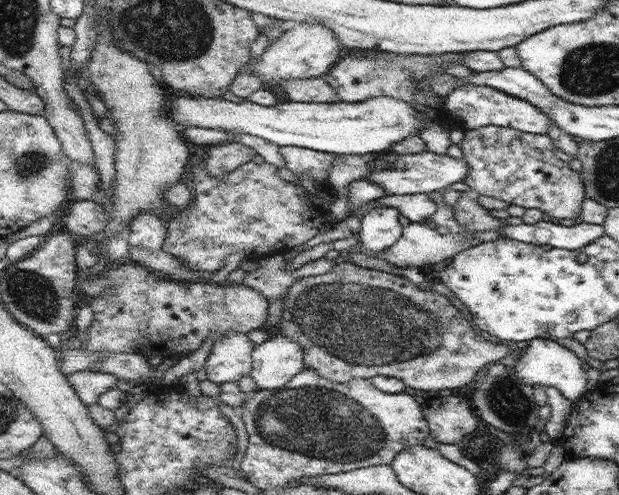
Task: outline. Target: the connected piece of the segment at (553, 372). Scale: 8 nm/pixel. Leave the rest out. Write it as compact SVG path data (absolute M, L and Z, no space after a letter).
M533 338L533 340L529 340L527 344L529 344L529 346L521 352L517 364L513 366L517 378L521 378L521 380L523 380L525 384L529 384L529 386L533 386L533 384L545 384L545 386L557 388L557 390L561 392L561 400L563 400L563 402L567 402L567 400L575 402L575 400L579 400L583 394L587 394L587 388L585 388L585 384L587 384L585 372L587 372L587 370L581 368L583 360L579 360L571 350L559 346L559 344L553 342L553 340Z

